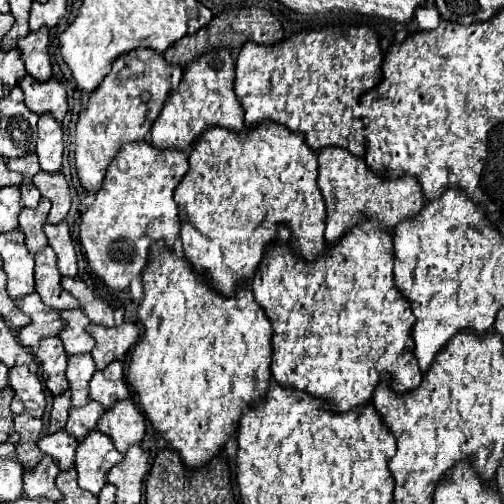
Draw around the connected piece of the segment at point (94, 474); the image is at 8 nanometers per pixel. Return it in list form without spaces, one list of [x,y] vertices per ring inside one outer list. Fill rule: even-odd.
[[[94,430],[76,450],[76,470],[80,488],[98,496],[106,484],[108,470],[118,464],[124,456],[116,452],[112,440],[102,432]]]

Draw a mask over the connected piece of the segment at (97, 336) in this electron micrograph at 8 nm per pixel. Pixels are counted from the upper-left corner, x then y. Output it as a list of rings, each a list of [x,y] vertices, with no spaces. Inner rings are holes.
[[[90,324],[88,332],[94,336],[96,346],[92,350],[92,358],[96,362],[96,370],[104,370],[114,360],[122,360],[128,350],[138,342],[140,330],[134,324],[120,324],[120,326],[98,326]]]

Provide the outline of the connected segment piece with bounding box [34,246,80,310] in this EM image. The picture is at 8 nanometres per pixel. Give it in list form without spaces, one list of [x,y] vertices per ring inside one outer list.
[[[48,246],[42,252],[36,252],[34,258],[36,258],[36,292],[40,294],[42,302],[56,310],[80,308],[80,302],[60,284],[62,276],[56,266],[54,250]]]

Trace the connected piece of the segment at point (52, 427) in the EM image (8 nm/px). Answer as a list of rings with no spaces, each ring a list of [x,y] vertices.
[[[66,390],[64,394],[54,398],[54,406],[52,406],[52,414],[50,414],[50,424],[48,424],[50,432],[58,432],[58,430],[62,430],[66,426],[68,410],[70,410],[70,390]]]

